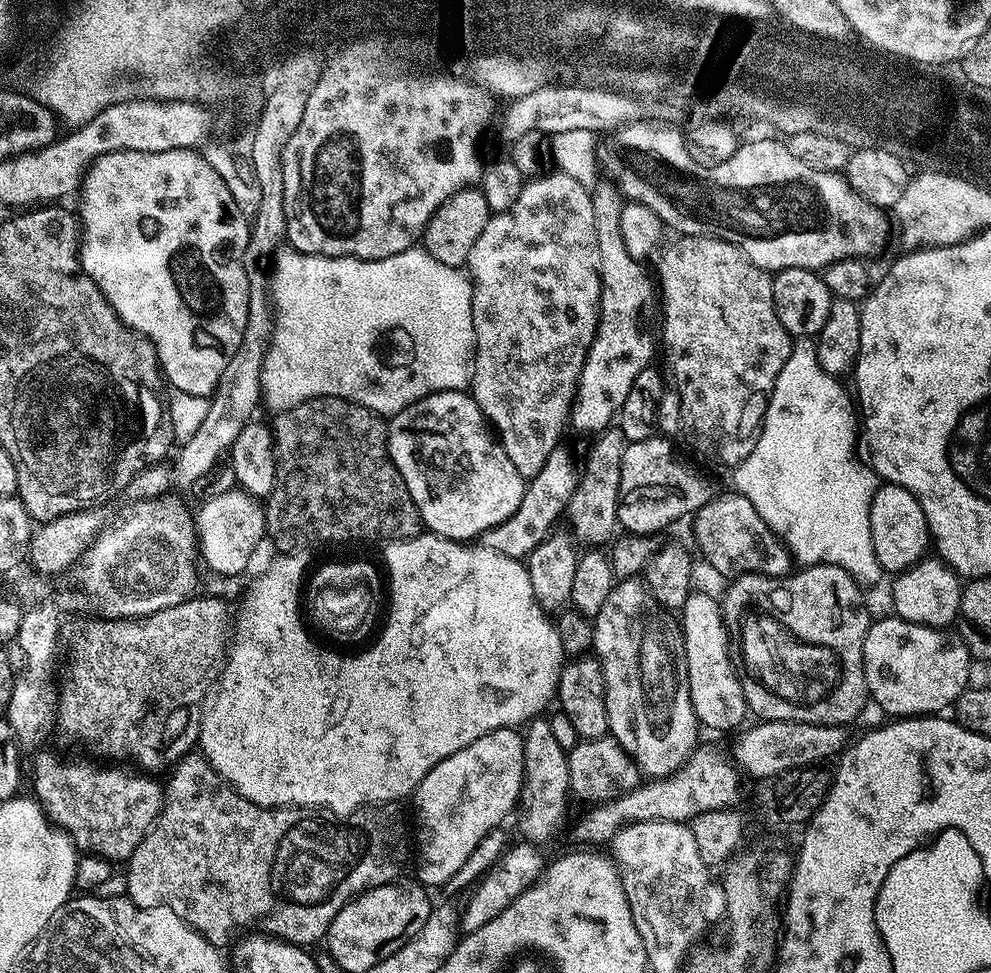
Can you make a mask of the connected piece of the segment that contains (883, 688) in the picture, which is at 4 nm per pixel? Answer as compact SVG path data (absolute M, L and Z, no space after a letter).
M888 614L885 620L873 619L864 639L864 687L871 703L873 700L892 718L930 716L943 713L943 708L951 709L956 699L969 687L968 675L972 672L974 657L959 635L952 633L951 636L950 633L943 628L901 620L895 614Z

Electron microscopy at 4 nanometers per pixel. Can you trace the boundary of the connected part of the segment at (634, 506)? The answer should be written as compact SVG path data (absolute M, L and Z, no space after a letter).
M655 436L625 445L620 479L617 523L631 535L646 536L661 533L666 527L711 503L712 486L690 465L685 464L669 439Z

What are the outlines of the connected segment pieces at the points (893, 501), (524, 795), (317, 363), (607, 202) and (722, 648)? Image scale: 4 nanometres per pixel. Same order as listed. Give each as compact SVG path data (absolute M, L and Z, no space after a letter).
M881 483L870 502L870 538L874 538L874 554L885 573L899 574L925 559L930 537L926 514L922 514L918 498L902 486Z
M544 718L529 720L522 732L524 741L524 783L520 787L518 816L520 812L520 832L525 841L539 842L548 834L548 824L556 824L564 816L564 807L570 801L568 786L568 752L560 746L551 730L549 721Z
M284 246L275 255L275 262L276 270L270 274L270 295L272 294L276 302L275 324L273 338L265 354L261 372L262 400L265 405L268 403L272 407L273 413L284 412L310 398L337 396L366 406L381 417L391 418L402 409L435 392L455 392L469 387L470 365L476 339L472 321L472 282L467 271L438 262L438 258L434 258L420 246L407 248L402 254L394 254L390 258L381 260L357 260L354 256L315 256L297 252L291 246Z
M600 182L594 189L592 205L594 234L598 234L600 317L596 337L576 384L570 417L571 431L585 432L588 438L603 432L619 417L622 402L626 402L626 394L630 394L630 385L642 370L653 363L652 351L658 348L654 339L654 320L652 324L652 311L658 308L658 292L653 277L651 280L644 269L645 265L630 258L630 250L626 250L626 242L622 238L625 201L611 183Z
M689 591L688 598L680 609L681 633L684 637L684 656L687 662L688 689L692 709L697 721L712 730L724 732L739 729L748 716L748 704L742 694L728 648L728 631L725 629L720 603L708 592Z

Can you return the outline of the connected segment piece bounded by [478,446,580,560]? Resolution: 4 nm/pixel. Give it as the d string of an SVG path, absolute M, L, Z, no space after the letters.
M557 446L550 454L550 458L546 458L546 466L542 466L542 470L538 470L538 474L527 481L518 510L514 510L514 514L510 514L506 522L487 528L479 536L479 543L499 556L509 556L515 560L527 558L546 539L549 532L557 527L556 519L565 513L568 503L576 493L578 481L580 472L577 461L575 464L571 456Z

